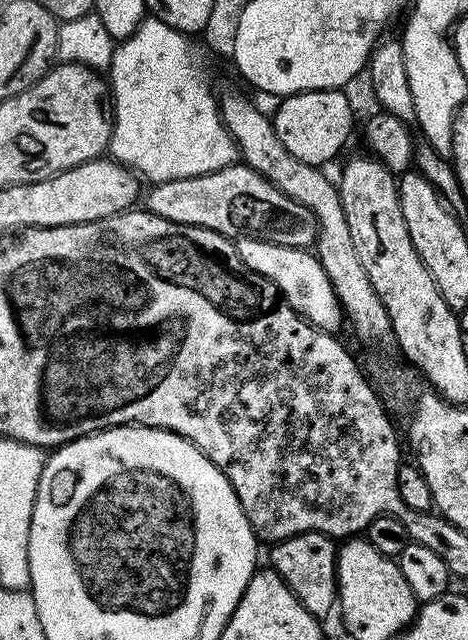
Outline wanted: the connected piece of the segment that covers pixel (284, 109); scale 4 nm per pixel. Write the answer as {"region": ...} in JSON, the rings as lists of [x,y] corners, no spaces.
{"region":[[[327,88],[321,92],[296,92],[292,96],[285,96],[279,101],[276,116],[271,117],[274,130],[278,138],[282,138],[282,146],[294,154],[294,158],[302,158],[302,162],[317,166],[327,165],[327,160],[332,160],[344,148],[348,135],[352,132],[352,104],[348,101],[349,93],[344,90]]]}

